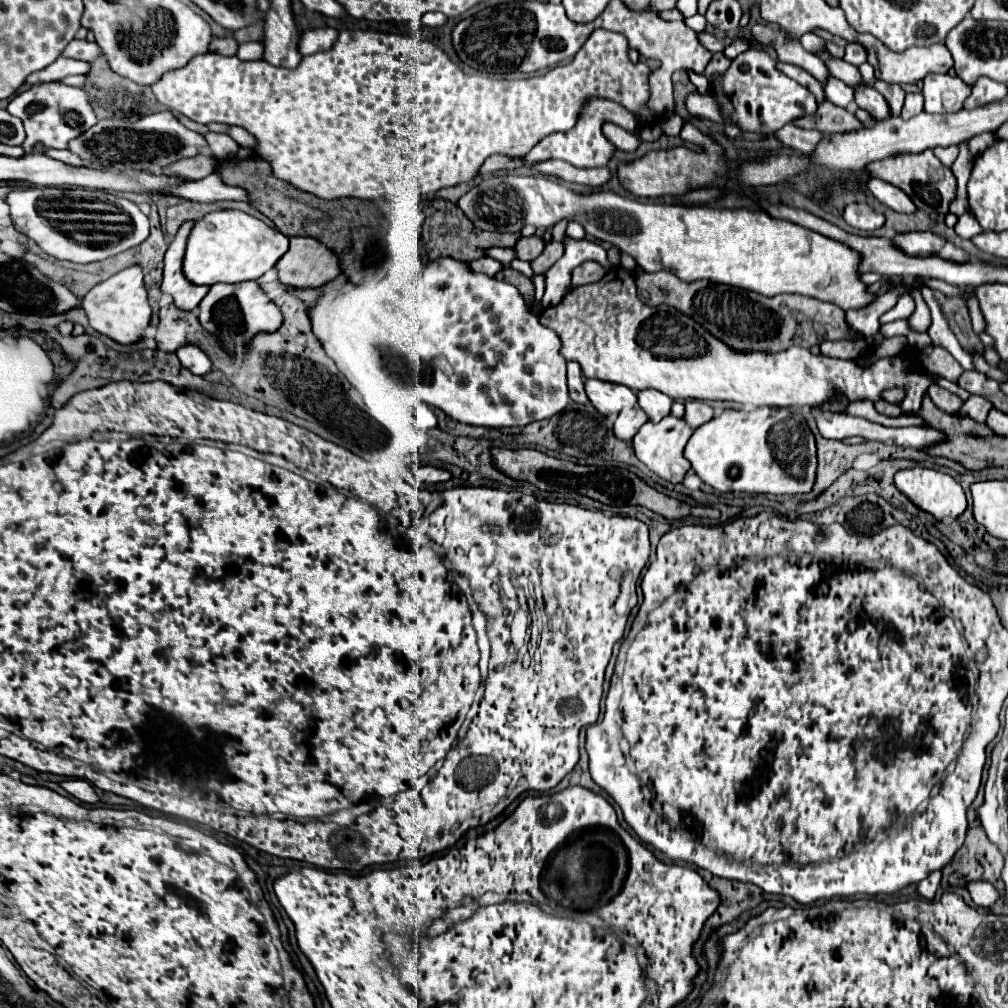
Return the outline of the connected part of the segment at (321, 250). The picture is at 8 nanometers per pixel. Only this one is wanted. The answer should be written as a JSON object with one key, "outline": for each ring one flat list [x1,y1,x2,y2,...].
{"outline":[[291,238,289,250,275,266,279,282,291,288,321,288,341,274,337,256,313,238]]}

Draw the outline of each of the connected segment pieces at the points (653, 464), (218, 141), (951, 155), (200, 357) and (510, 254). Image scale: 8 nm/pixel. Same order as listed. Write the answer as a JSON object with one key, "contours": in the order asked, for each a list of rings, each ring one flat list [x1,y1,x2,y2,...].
{"contours":[[[667,416,667,418,663,418,663,420,657,422,657,424,653,424,653,422,643,424,631,444,633,444,633,448,635,448,637,458,639,458,651,472,659,474,659,476,661,476,663,480,667,480,667,482,679,484,679,482,683,482,685,474,691,470,689,460,683,456,685,444,687,444,687,440,691,438,691,434,693,434,693,430,687,426,685,420,679,420,679,418,675,418,675,416]],[[207,132,203,134,211,152,215,156,221,156,221,158,231,158,237,154,239,150,239,144,235,140,231,140,227,134,213,134,213,132]],[[947,146,947,148,937,148,937,150,935,150,935,156,937,156,945,166,951,166,951,164,955,162,957,154,959,154,959,148,957,148,957,146]],[[185,346,185,348,179,348,177,350,177,358,181,360,181,364,189,370,189,372,193,372,193,374,197,374,197,376,205,376,205,374,209,374,211,370,213,370,213,366,211,366,211,362,209,362,209,358,201,352,201,348,197,348,197,346]],[[489,248,487,254,495,260,499,260,503,264,503,268,507,268,511,264,511,260,515,258,515,250,513,248]]]}

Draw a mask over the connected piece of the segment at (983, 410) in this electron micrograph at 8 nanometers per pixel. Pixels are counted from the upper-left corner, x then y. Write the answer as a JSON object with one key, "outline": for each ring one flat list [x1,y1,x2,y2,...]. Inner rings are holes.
{"outline":[[971,396,971,398,963,404,963,408,961,408,959,414,961,414,961,416,969,416,969,418,973,418,973,420,977,420,977,422,985,422,989,410,991,410,991,402,989,402,989,400,985,400,985,398,981,398,981,396]]}

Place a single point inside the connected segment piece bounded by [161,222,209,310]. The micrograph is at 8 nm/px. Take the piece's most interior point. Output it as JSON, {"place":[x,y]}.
{"place":[186,296]}

